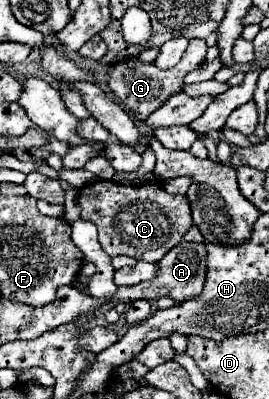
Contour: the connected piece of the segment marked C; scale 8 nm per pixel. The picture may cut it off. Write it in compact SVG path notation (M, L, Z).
M98 180L80 190L78 202L82 206L82 218L96 224L98 242L108 256L124 254L136 260L158 262L184 238L192 226L188 200L180 194L168 194L158 182L128 186Z

